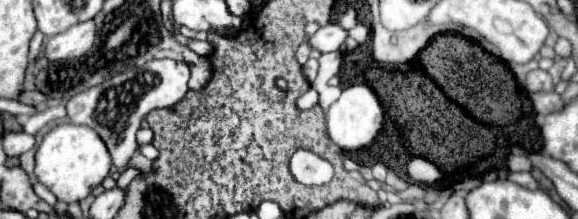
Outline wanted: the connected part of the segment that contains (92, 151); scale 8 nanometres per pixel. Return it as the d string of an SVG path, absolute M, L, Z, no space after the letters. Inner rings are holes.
M67 123L51 129L43 137L35 155L37 179L63 203L79 203L89 197L93 189L99 187L109 175L109 169L111 157L103 139L99 139L99 135L85 125Z

